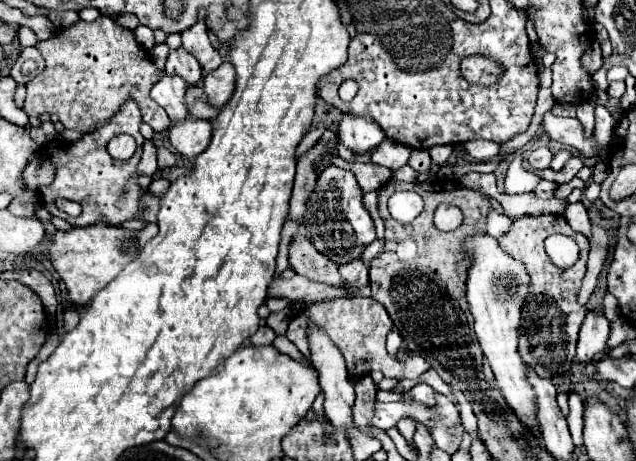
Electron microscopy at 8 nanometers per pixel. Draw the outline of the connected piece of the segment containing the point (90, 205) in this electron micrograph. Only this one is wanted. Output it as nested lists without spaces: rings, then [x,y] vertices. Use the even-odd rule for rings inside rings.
[[[127,99],[127,103],[123,103],[123,107],[119,107],[119,111],[109,119],[109,123],[101,125],[93,133],[83,135],[79,141],[69,143],[67,147],[51,143],[49,145],[49,157],[57,165],[57,171],[55,171],[55,181],[49,187],[39,189],[43,207],[51,215],[69,221],[73,227],[85,227],[85,225],[95,225],[95,223],[121,225],[125,219],[133,219],[137,209],[139,209],[139,199],[143,195],[143,189],[139,189],[139,185],[137,185],[137,173],[135,173],[135,167],[141,159],[141,147],[145,141],[139,133],[141,123],[143,123],[143,119],[141,119],[139,105],[133,99]],[[121,133],[129,133],[137,141],[137,151],[127,161],[117,161],[107,153],[107,143],[115,135],[121,135]],[[57,197],[81,203],[83,213],[79,217],[65,215],[55,205]]]

